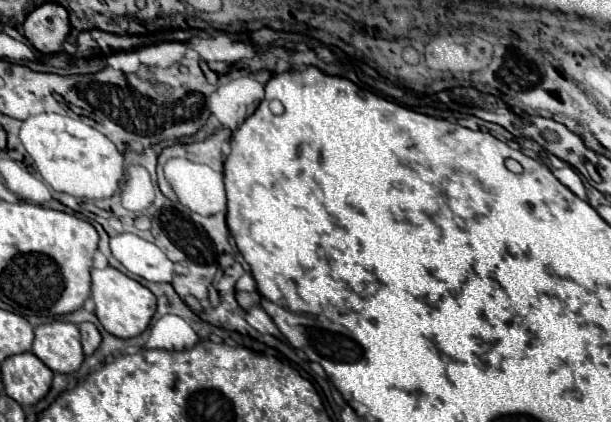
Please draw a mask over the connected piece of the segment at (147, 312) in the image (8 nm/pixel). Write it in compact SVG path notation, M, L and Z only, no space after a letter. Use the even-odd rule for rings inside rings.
M107 266L103 270L93 268L91 270L91 280L93 280L93 290L91 290L91 298L95 300L95 316L99 318L101 326L117 336L117 338L135 338L141 332L147 330L153 314L155 314L155 296L137 280L125 276L123 272Z

